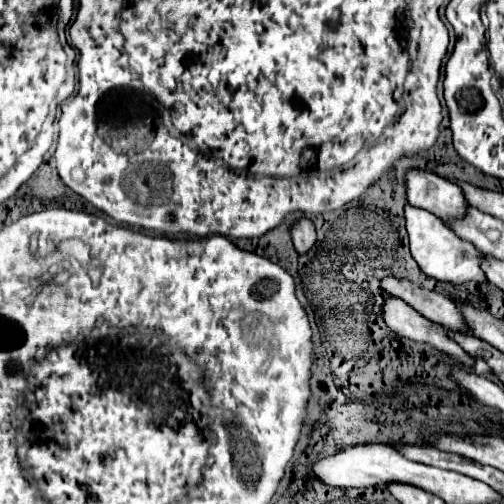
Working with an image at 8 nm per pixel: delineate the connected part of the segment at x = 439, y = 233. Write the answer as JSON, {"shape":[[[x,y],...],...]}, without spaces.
{"shape":[[[406,203],[404,217],[406,217],[406,231],[410,235],[412,257],[428,277],[450,283],[486,281],[484,271],[480,269],[480,253],[474,249],[474,245],[452,233],[452,229],[446,227],[434,213]]]}

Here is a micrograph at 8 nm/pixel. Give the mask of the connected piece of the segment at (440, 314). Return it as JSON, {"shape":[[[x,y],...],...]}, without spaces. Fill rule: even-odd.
{"shape":[[[382,277],[380,287],[392,297],[402,299],[410,307],[414,307],[420,315],[424,315],[426,319],[438,325],[450,327],[454,331],[470,331],[464,325],[464,319],[460,317],[460,311],[456,309],[456,305],[448,297],[436,291],[428,291],[410,279],[398,279],[398,277]]]}

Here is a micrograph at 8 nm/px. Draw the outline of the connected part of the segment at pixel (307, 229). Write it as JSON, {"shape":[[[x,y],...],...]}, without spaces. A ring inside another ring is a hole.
{"shape":[[[298,219],[292,229],[292,241],[294,241],[294,247],[296,251],[302,255],[306,253],[306,249],[312,249],[312,245],[316,243],[316,231],[314,231],[314,223],[310,219]]]}

